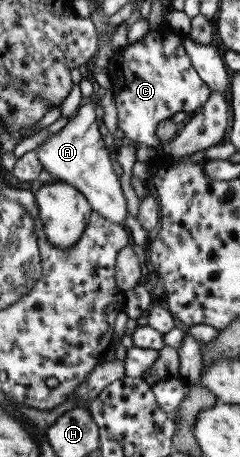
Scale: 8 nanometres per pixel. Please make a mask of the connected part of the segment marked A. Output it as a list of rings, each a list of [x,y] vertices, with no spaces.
[[[92,100],[84,101],[77,109],[75,116],[67,121],[63,129],[50,135],[39,149],[36,149],[38,160],[43,170],[51,174],[52,181],[63,180],[84,194],[93,212],[128,228],[125,226],[125,218],[128,213],[127,202],[119,180],[120,176],[113,171],[111,156],[104,145],[99,126],[97,126],[96,106],[97,104]]]

